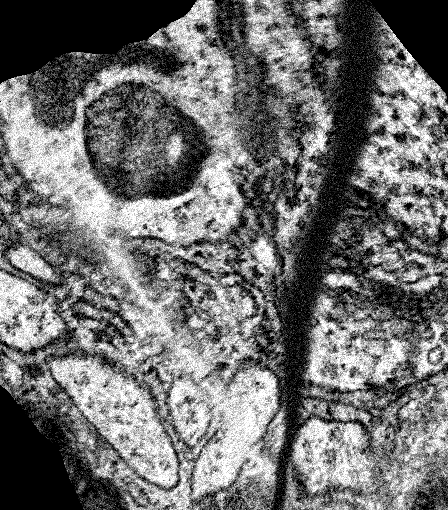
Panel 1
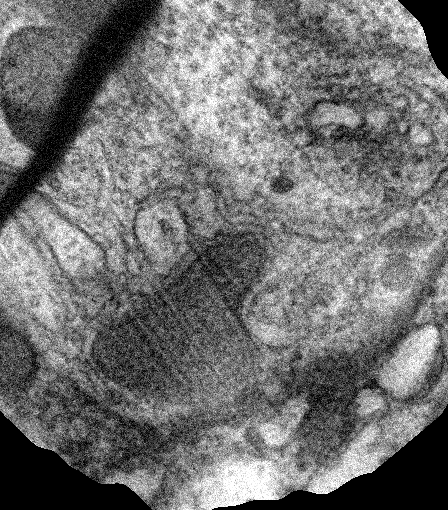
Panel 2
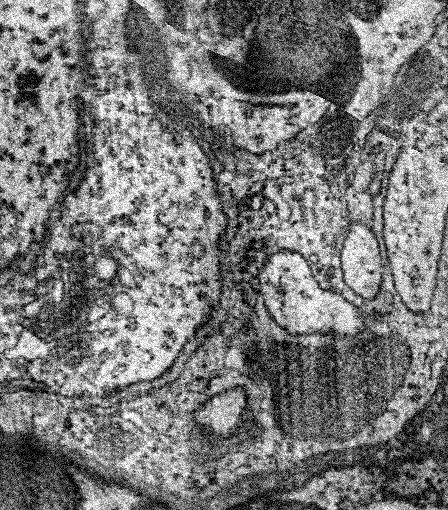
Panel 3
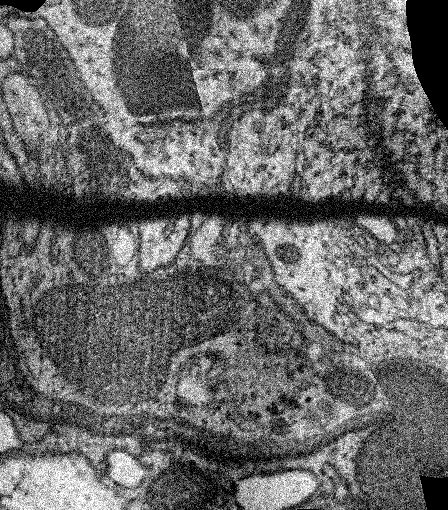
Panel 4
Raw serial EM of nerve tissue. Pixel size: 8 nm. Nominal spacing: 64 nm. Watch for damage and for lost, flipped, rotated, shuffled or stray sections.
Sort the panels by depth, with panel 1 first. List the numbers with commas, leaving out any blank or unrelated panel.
1, 3, 2, 4

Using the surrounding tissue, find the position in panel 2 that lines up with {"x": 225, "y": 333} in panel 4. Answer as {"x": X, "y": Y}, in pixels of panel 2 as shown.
{"x": 272, "y": 267}

